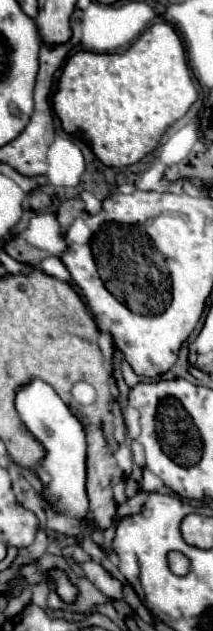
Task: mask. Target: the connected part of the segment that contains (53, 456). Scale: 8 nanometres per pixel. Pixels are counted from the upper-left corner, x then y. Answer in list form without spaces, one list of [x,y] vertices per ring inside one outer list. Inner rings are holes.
[[[34,378],[32,382],[22,384],[16,390],[16,410],[22,422],[30,428],[36,440],[44,446],[46,456],[40,466],[44,474],[50,476],[50,482],[44,484],[42,496],[50,504],[50,508],[58,514],[66,514],[76,518],[86,534],[94,534],[94,524],[88,520],[88,494],[86,494],[86,432],[80,420],[72,414],[72,410],[60,400],[56,390],[44,380]],[[46,426],[52,430],[48,436]]]

